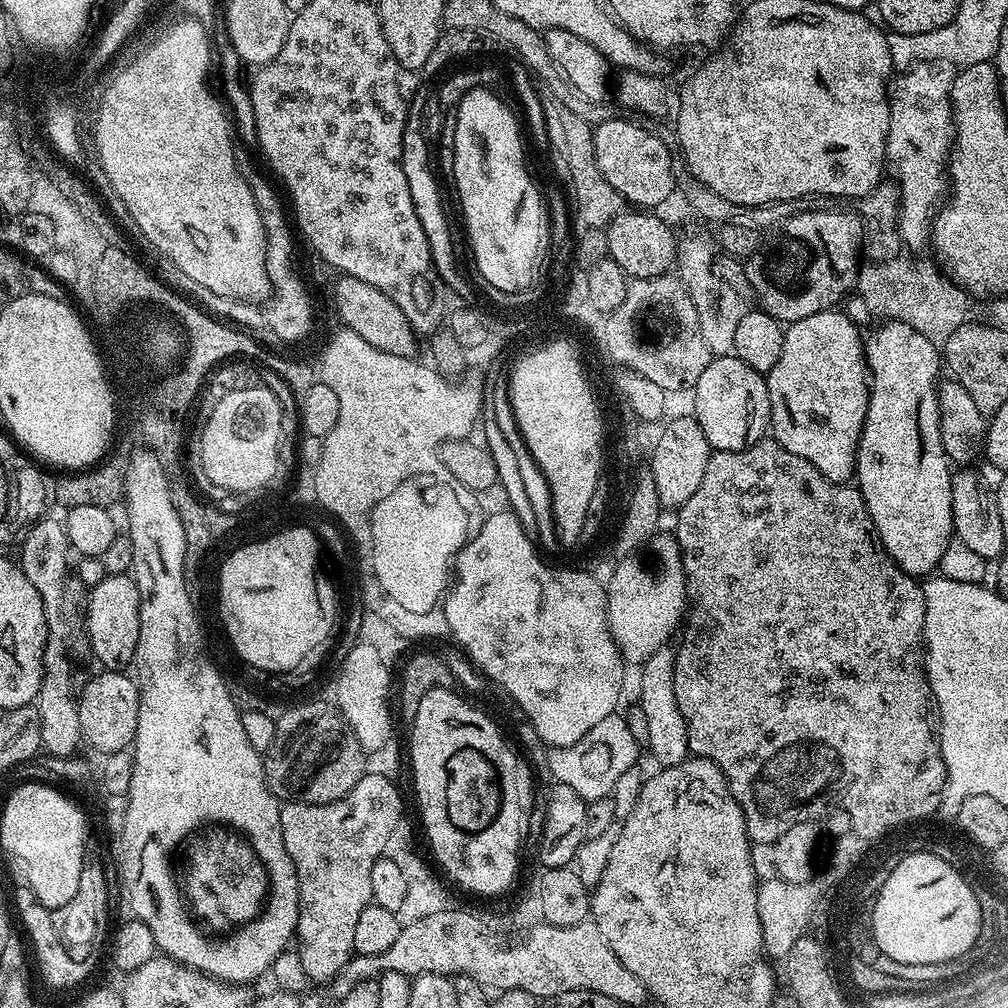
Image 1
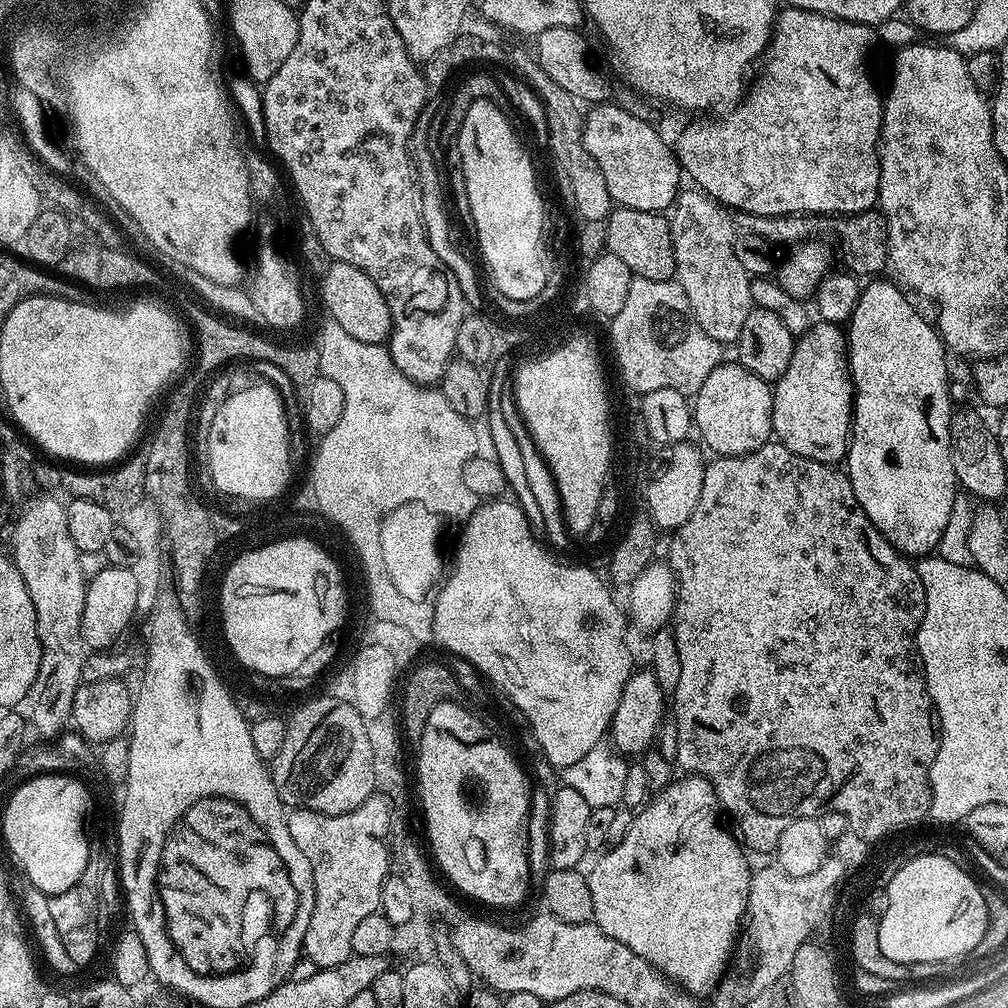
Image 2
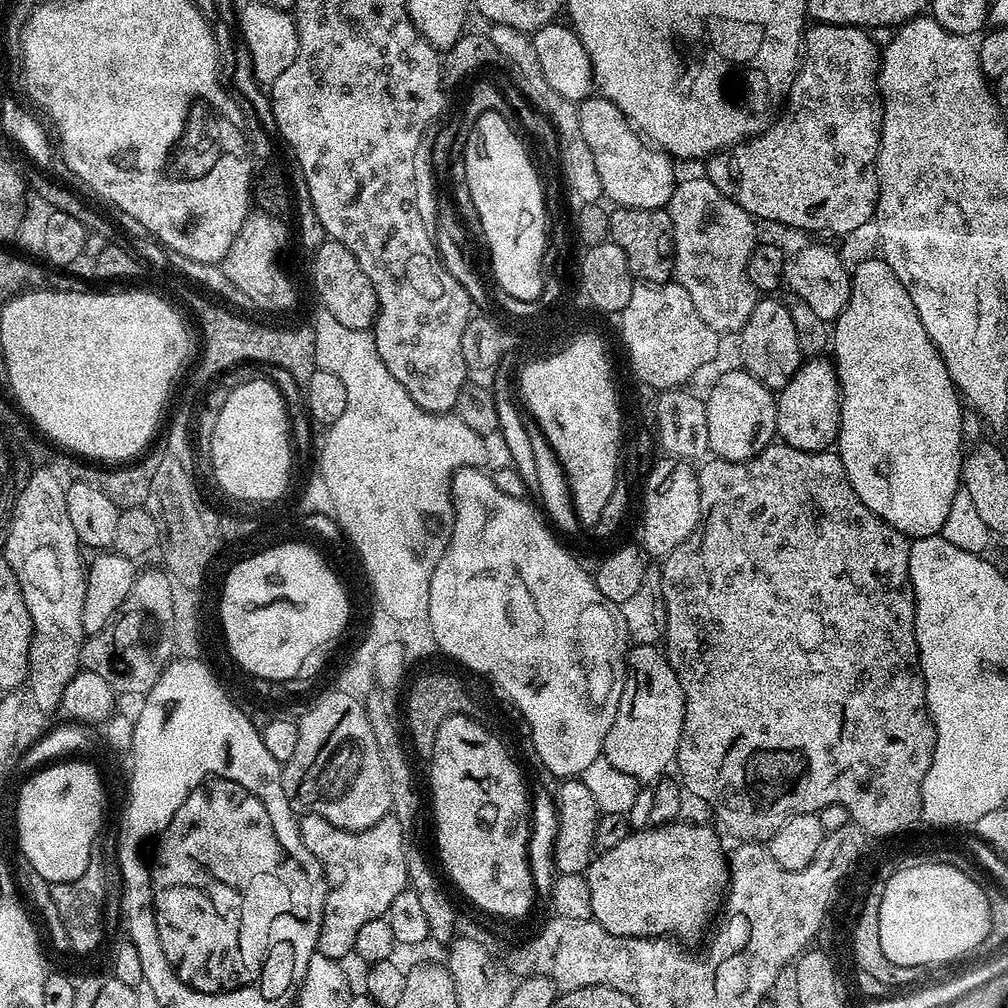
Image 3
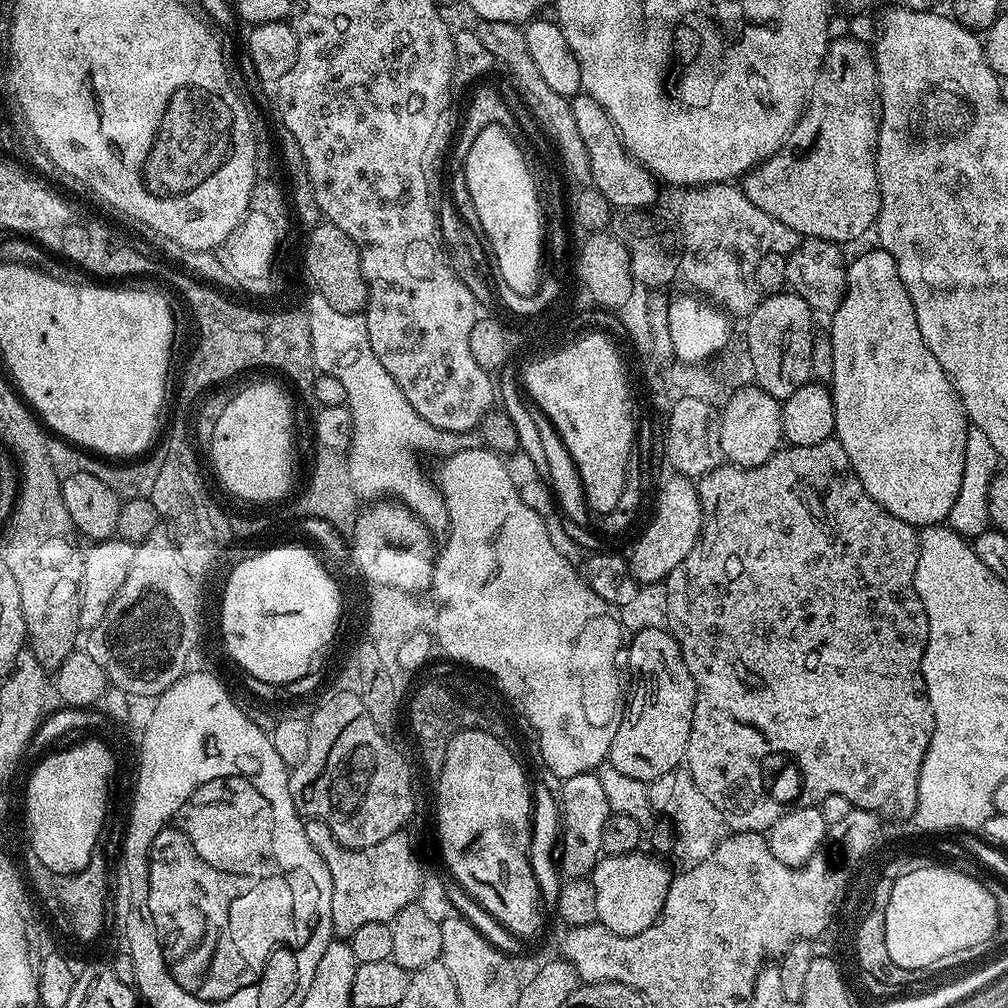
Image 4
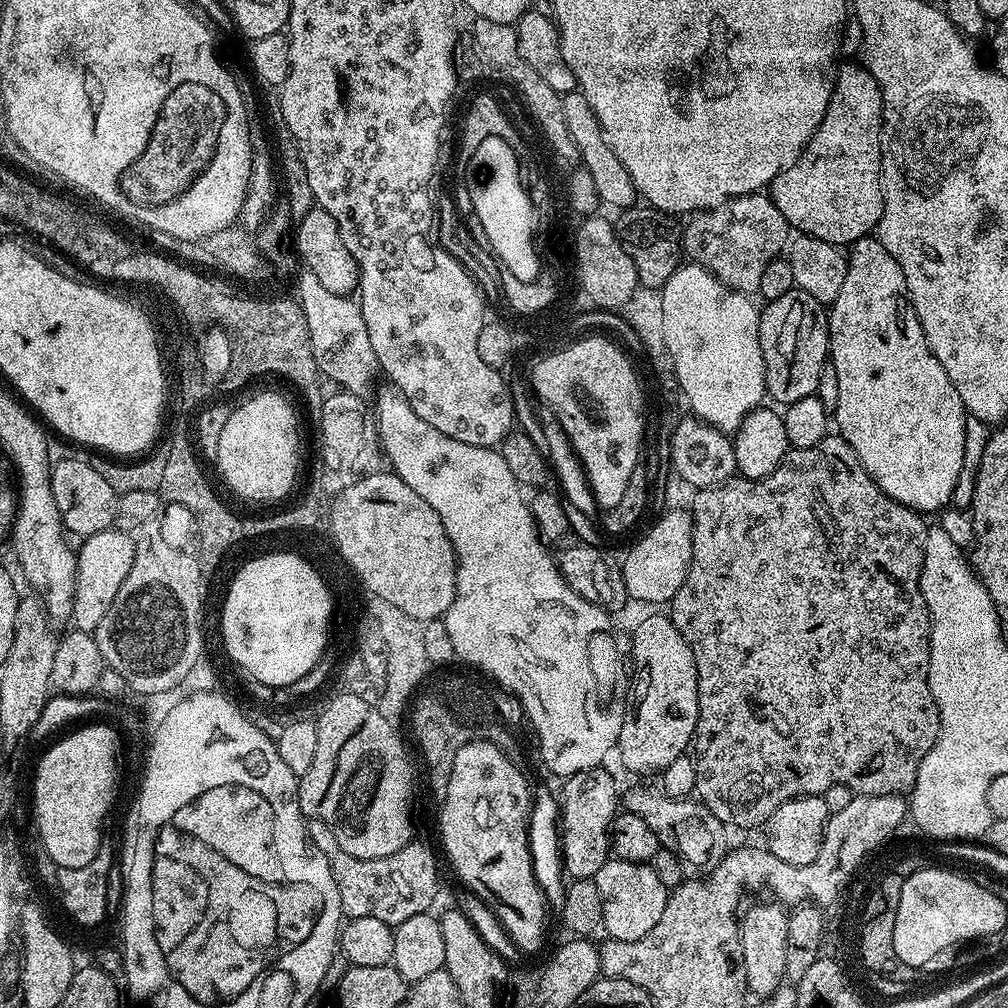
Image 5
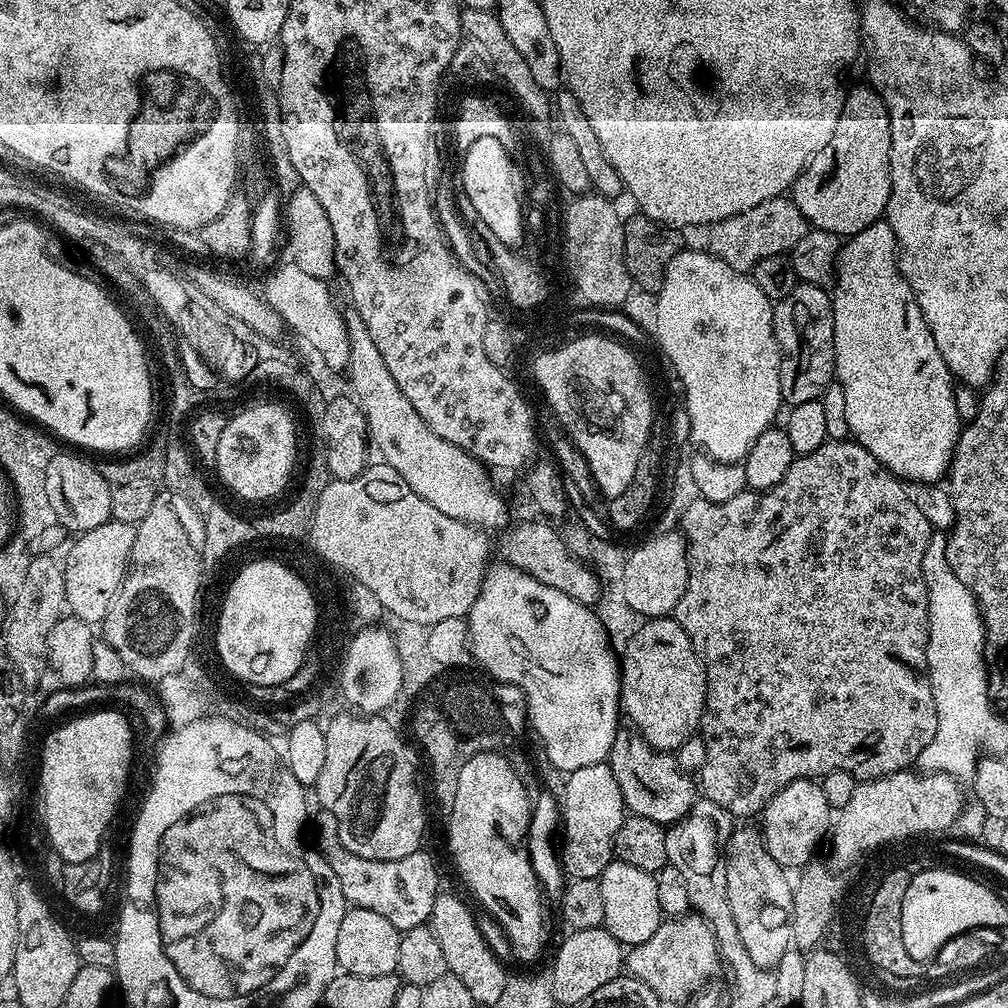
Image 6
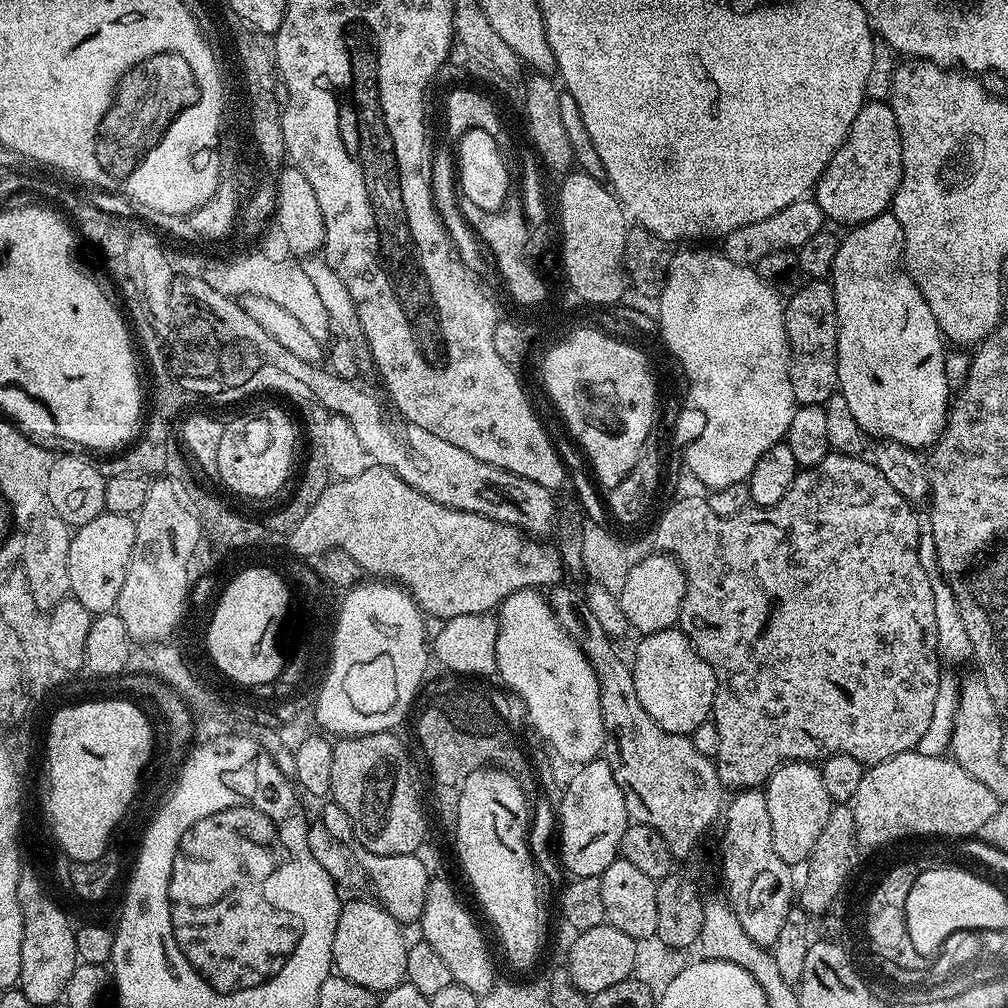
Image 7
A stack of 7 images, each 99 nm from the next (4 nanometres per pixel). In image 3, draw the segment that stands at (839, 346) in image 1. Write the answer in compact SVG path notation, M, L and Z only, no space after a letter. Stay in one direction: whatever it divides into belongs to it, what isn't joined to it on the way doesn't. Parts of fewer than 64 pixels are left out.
M808 358L792 381L776 396L776 431L785 444L807 452L823 452L837 443L840 434L840 379L828 358Z

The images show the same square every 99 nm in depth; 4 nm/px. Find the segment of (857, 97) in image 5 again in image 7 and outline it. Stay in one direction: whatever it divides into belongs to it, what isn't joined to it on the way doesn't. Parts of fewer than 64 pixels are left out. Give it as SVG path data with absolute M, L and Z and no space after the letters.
M869 99L858 110L848 137L820 175L814 189L816 205L836 224L865 224L889 211L902 182L902 142L891 103Z

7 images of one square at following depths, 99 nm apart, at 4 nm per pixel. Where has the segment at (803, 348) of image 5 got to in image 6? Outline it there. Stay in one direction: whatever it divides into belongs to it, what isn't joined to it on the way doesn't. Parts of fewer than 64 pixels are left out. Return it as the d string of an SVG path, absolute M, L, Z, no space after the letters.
M798 282L772 309L774 338L780 347L780 399L791 406L819 400L834 382L834 314L832 297L823 287Z

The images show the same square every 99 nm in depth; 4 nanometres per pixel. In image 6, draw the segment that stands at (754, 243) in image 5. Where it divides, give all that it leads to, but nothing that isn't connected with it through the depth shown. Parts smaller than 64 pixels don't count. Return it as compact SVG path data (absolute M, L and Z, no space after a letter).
M787 195L775 196L766 202L760 202L742 214L720 220L707 229L707 251L717 256L726 266L748 274L753 266L762 262L762 258L783 256L791 253L792 248L801 242L810 229L808 219L798 210L798 206Z

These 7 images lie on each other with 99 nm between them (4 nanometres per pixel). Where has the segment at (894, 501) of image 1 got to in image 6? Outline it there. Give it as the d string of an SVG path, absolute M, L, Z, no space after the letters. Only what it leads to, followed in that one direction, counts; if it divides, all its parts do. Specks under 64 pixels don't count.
M887 219L876 220L839 245L830 295L836 355L834 380L842 386L842 394L846 394L846 422L850 422L851 439L870 450L878 463L905 482L935 485L943 481L962 427L954 377L942 354L938 354L934 334L930 334L930 326L900 272L896 235L890 230Z

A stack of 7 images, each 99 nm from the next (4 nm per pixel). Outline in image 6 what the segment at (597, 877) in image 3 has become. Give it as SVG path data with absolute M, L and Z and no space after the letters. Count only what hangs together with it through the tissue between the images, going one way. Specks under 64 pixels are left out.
M614 858L598 879L602 886L603 928L614 934L614 938L625 946L646 942L646 938L658 930L662 919L655 875Z

